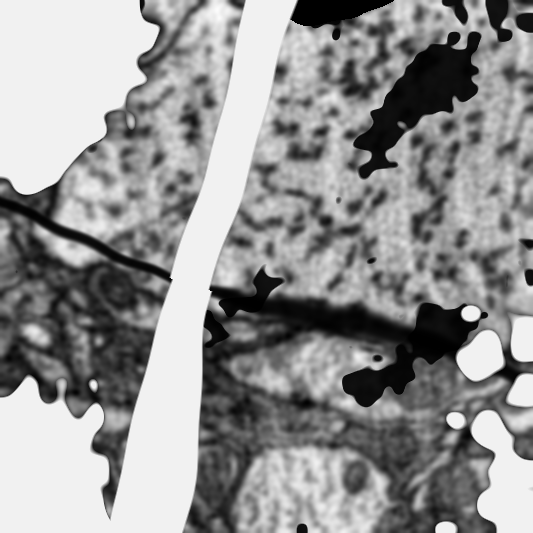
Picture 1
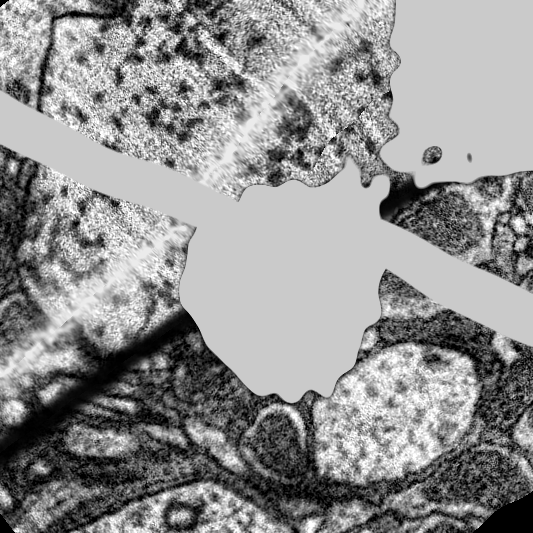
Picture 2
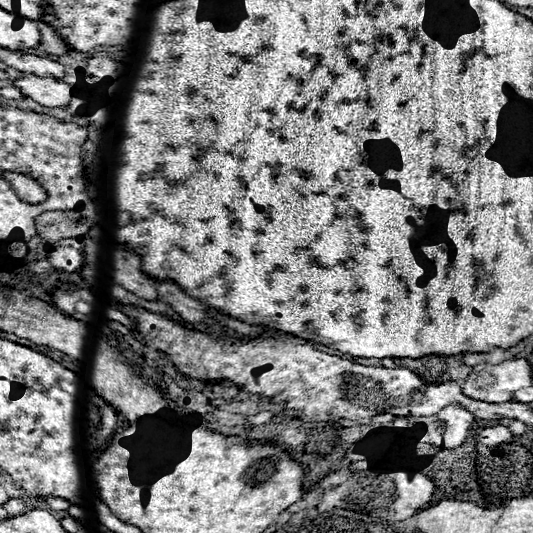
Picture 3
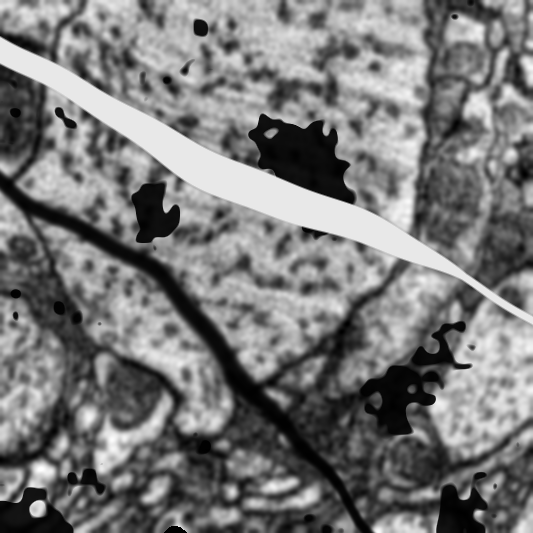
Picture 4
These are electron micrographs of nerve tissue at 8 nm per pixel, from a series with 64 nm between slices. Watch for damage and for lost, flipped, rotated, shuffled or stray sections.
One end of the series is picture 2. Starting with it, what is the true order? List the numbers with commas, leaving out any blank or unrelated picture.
2, 4, 1, 3

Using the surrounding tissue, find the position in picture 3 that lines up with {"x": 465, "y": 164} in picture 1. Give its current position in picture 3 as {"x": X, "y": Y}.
{"x": 488, "y": 167}

